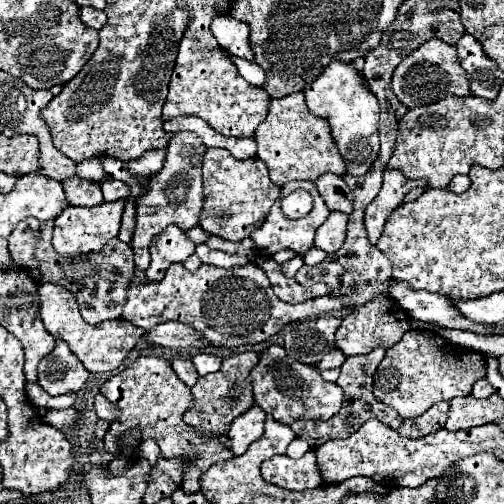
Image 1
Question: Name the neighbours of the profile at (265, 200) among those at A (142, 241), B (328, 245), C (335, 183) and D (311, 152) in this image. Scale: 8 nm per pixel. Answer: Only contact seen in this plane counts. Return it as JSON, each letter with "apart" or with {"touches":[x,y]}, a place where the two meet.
{"A":{"touches":[203,186]},"B":"apart","C":"apart","D":{"touches":[267,171]}}

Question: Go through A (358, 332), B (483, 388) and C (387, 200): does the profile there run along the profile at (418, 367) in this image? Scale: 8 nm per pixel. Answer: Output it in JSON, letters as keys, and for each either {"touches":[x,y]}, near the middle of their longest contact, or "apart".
{"A":{"touches":[398,340]},"B":{"touches":[475,383]},"C":"apart"}

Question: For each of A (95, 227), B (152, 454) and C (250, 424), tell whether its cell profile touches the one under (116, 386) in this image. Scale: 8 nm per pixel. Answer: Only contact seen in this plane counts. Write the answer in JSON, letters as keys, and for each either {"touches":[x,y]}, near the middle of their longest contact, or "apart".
{"A":"apart","B":{"touches":[155,442]},"C":{"touches":[226,446]}}

